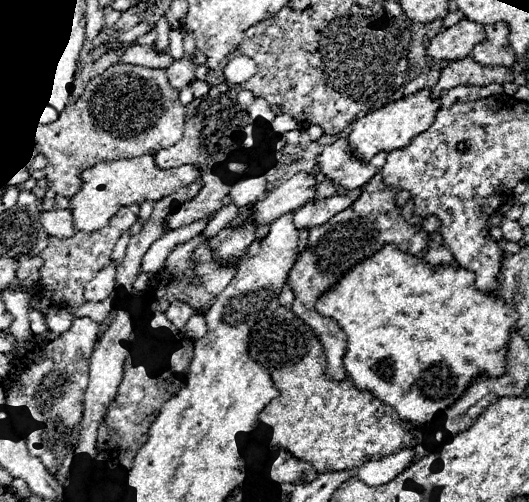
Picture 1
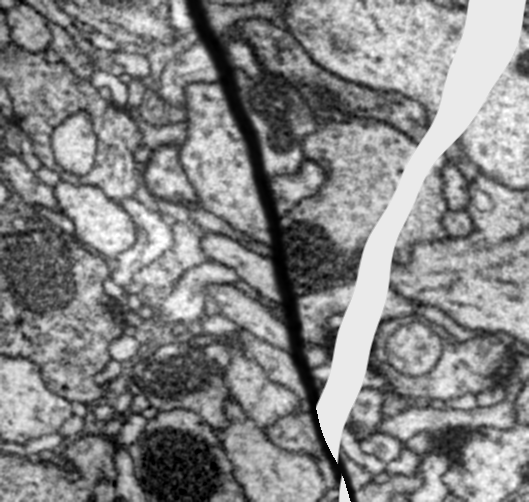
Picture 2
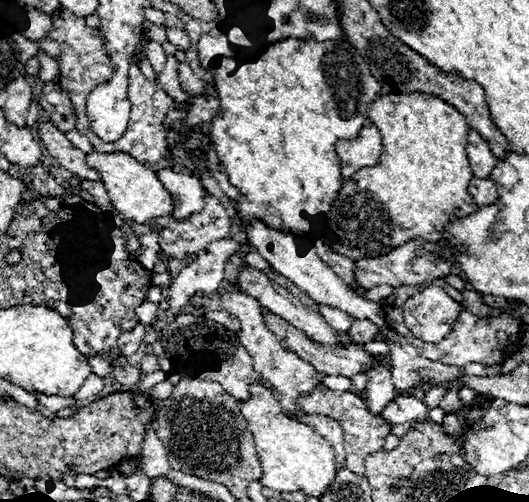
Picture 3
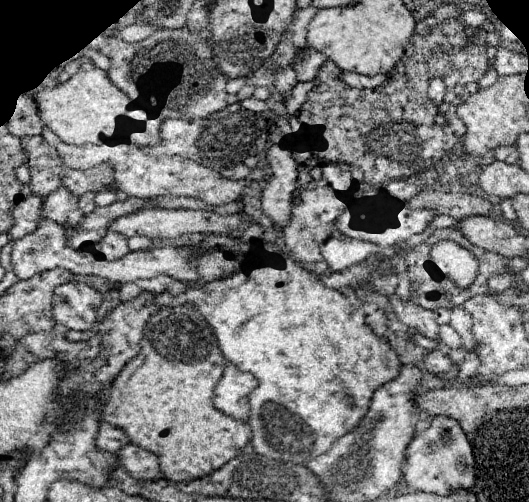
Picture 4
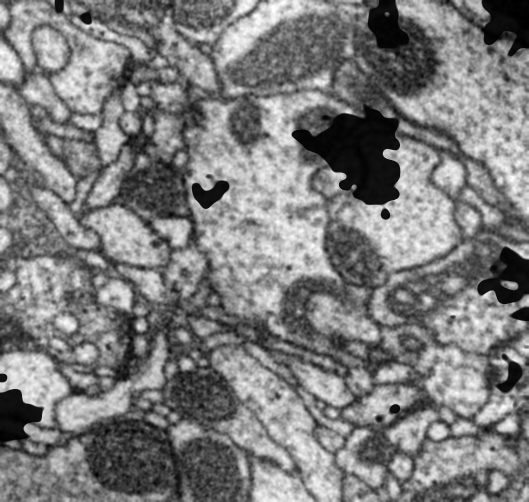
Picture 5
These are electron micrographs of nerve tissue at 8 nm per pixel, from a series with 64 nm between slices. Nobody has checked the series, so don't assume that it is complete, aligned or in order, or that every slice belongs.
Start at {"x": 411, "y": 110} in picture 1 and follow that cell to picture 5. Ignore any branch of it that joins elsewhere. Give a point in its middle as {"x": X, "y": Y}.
{"x": 125, "y": 238}

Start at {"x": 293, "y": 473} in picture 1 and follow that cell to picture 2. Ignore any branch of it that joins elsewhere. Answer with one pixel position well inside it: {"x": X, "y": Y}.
{"x": 456, "y": 190}

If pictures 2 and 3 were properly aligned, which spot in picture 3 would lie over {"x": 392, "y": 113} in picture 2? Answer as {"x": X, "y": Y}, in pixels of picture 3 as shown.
{"x": 446, "y": 84}

